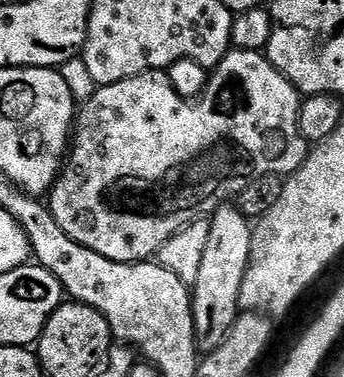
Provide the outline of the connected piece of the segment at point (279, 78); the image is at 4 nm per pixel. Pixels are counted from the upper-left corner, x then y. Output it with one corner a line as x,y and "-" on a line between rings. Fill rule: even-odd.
232,48
225,55
225,59
221,59
221,63
216,65
213,72
208,76
207,86
201,96
188,99
177,95
177,91
173,91
173,83
169,83
166,72
152,71
142,73
133,79
125,79
121,83
113,83
112,85
100,85
95,90
93,99
82,102
81,108
78,110
75,123
73,126
73,144
69,149
69,160
66,162
65,168
60,176
56,177
54,185
51,187
49,194
49,204
53,211
53,219
57,219
57,223
61,223
61,231
65,231
65,235
69,235
69,239
73,239
77,243
81,243
85,247
89,247
89,251
97,251
97,255
105,255
105,259
113,259
114,261
146,261
154,258
158,254
159,249
166,243
171,236
180,232
186,225
197,221
200,218
206,218
208,215
215,212
220,205
230,202
232,199
238,198
240,191
247,186
248,180
252,177
264,177
266,173
278,173
280,175
290,175
296,173
303,166
309,152
309,142
301,135
299,130
299,102
301,94
295,88
293,83
289,83
289,79
285,79
285,75
281,75
281,71
277,71
277,67
273,67
273,63
263,53
257,51
241,51
240,49

